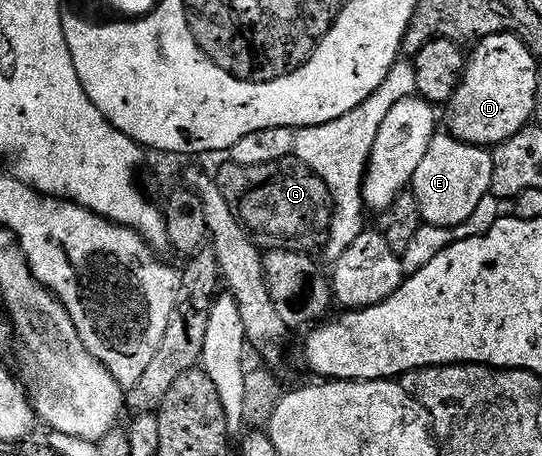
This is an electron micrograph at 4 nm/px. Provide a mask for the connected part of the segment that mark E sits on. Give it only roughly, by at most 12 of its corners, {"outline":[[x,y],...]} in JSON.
{"outline":[[437,134],[410,185],[421,221],[466,222],[492,152]]}

